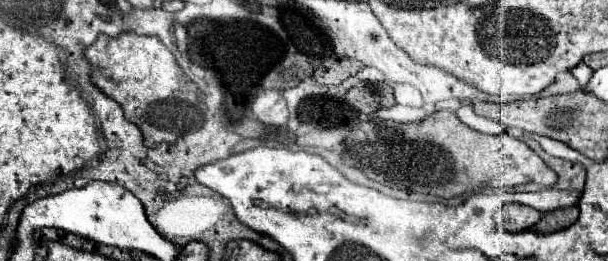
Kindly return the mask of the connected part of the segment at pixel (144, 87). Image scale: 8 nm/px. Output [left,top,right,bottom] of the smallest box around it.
[84,31,204,147]

